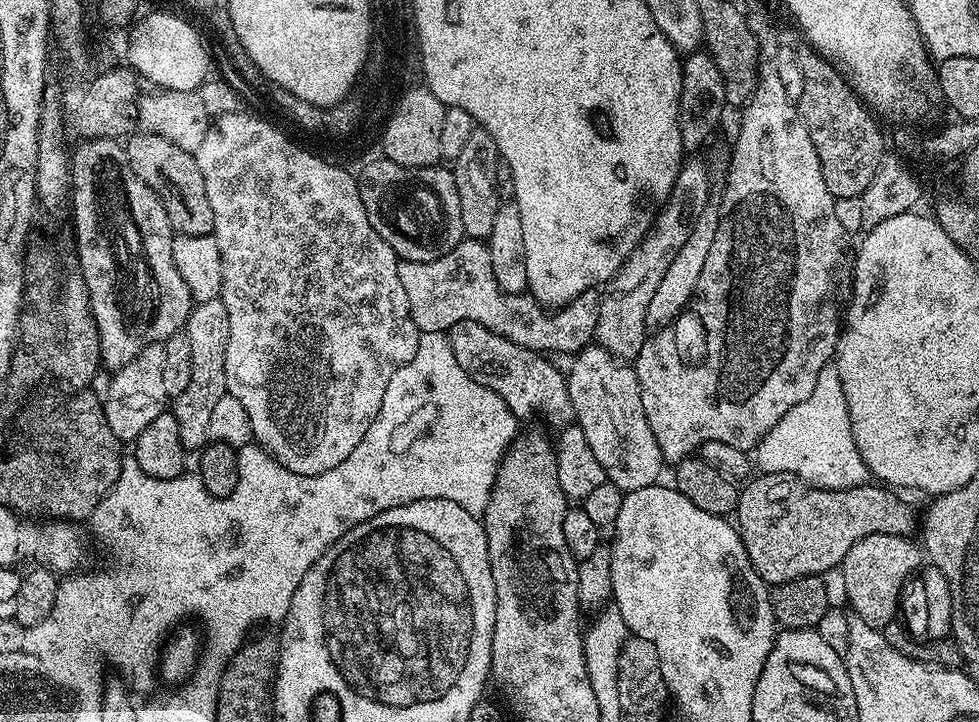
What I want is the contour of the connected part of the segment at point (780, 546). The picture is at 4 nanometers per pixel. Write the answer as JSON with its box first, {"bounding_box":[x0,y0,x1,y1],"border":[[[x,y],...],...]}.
{"bounding_box":[734,472,918,586],"border":[[[760,472],[753,475],[739,489],[738,499],[736,501],[736,511],[734,513],[734,523],[740,533],[742,542],[746,546],[746,554],[750,558],[750,562],[754,566],[757,574],[763,578],[765,584],[775,586],[782,582],[790,582],[794,578],[802,578],[803,576],[818,576],[828,574],[832,567],[843,565],[846,554],[850,550],[850,546],[854,546],[854,542],[858,542],[862,538],[866,538],[866,534],[898,534],[899,536],[908,536],[912,531],[917,531],[918,516],[912,513],[912,508],[904,500],[899,500],[895,491],[889,490],[884,486],[875,486],[872,484],[865,485],[862,488],[843,488],[840,492],[833,492],[831,488],[813,488],[812,485],[804,483],[794,474],[786,474],[785,472]]]}

